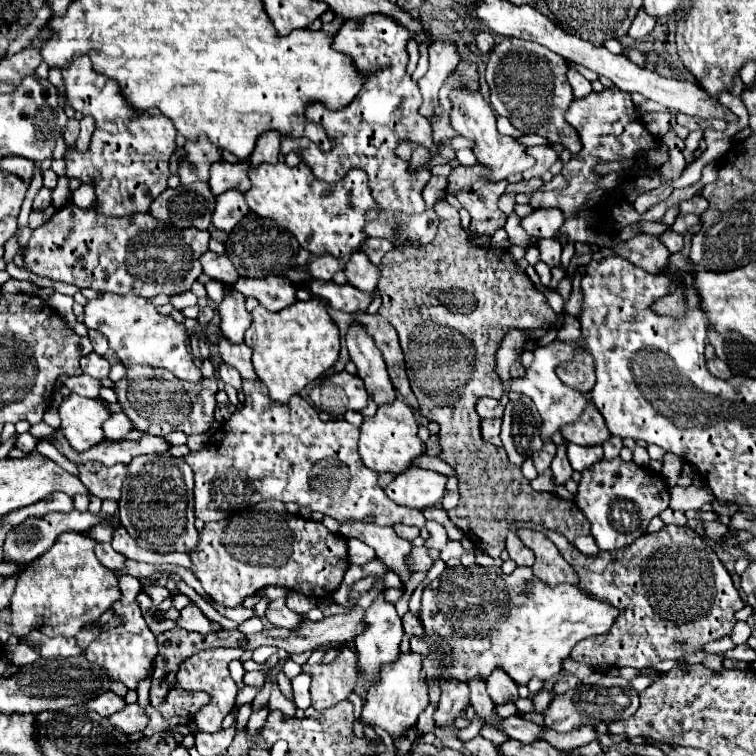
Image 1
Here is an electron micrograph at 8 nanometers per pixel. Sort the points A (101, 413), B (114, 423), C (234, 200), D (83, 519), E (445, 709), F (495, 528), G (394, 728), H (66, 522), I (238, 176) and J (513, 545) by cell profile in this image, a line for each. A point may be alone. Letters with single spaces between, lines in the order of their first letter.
A
B
C
D H
E
F
G
I
J

